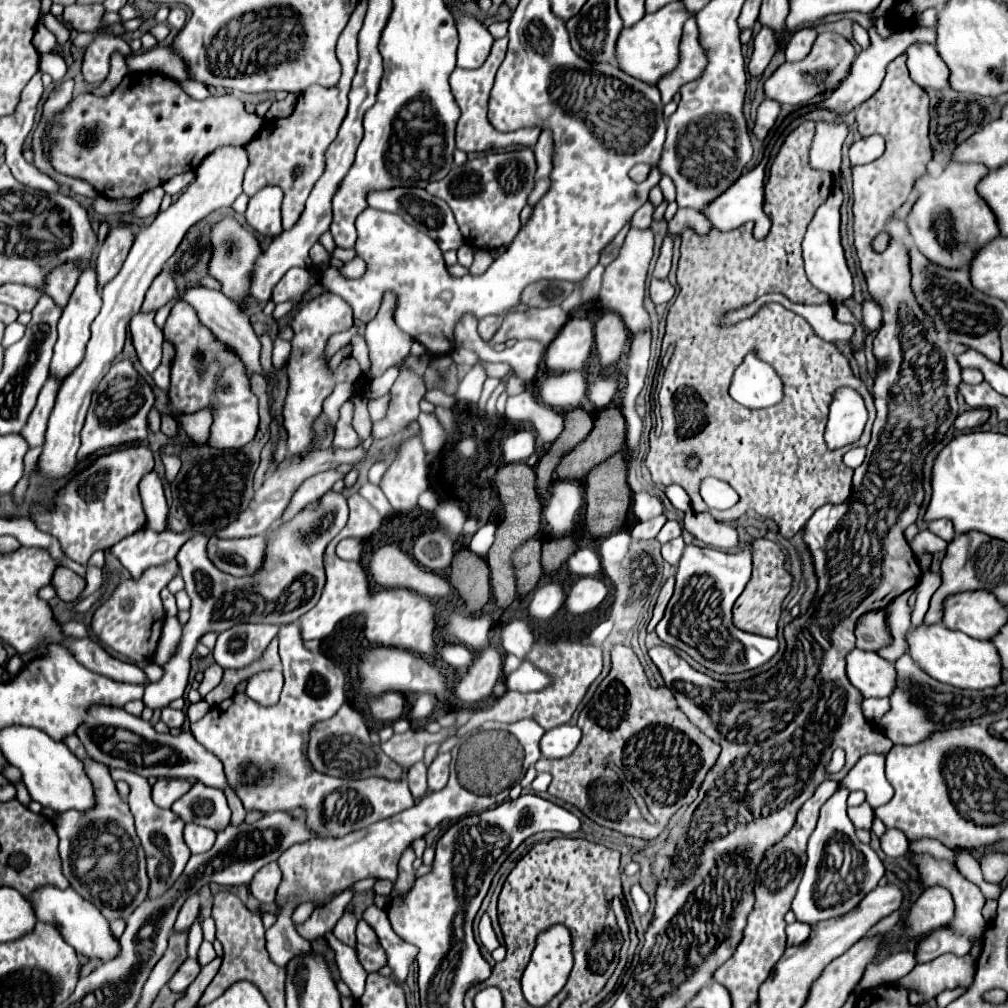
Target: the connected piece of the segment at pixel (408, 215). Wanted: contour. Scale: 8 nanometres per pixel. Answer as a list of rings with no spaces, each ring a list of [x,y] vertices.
[[[391,188],[387,192],[373,192],[371,196],[367,196],[369,206],[377,208],[377,210],[387,210],[387,212],[395,212],[401,218],[405,216],[405,220],[413,226],[417,226],[421,232],[425,232],[427,236],[431,236],[435,242],[439,242],[439,248],[443,252],[447,250],[457,250],[463,246],[463,234],[453,218],[451,208],[447,208],[447,204],[441,198],[435,198],[431,194],[427,194],[423,188]]]

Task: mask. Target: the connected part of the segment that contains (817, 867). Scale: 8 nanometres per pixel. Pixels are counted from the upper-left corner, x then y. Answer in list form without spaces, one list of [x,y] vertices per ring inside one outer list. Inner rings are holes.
[[[845,786],[835,790],[835,794],[823,804],[817,828],[809,838],[805,874],[791,902],[791,910],[797,922],[813,926],[821,920],[851,912],[885,874],[881,858],[869,844],[861,844],[855,836],[855,828],[851,828],[851,820],[847,816],[847,796],[849,790]]]

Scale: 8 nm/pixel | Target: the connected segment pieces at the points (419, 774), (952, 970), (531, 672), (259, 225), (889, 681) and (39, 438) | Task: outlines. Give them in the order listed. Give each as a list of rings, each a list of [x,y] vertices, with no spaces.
[[[423,762],[415,764],[411,770],[409,770],[409,776],[407,776],[407,782],[409,782],[409,788],[411,788],[411,794],[415,800],[423,798],[427,794],[427,766]]]
[[[943,954],[943,956],[939,956],[939,958],[935,958],[927,964],[917,964],[907,976],[896,982],[896,986],[909,989],[909,1002],[919,1004],[919,1002],[933,1000],[943,990],[951,990],[951,988],[957,988],[957,986],[969,986],[971,982],[973,982],[971,960],[967,960],[967,956],[959,958],[959,956]]]
[[[523,662],[515,672],[505,676],[505,686],[507,690],[517,690],[517,692],[535,692],[543,690],[549,684],[549,676],[539,672],[535,666]]]
[[[275,186],[259,190],[247,206],[245,222],[263,236],[279,236],[283,232],[281,228],[281,200],[283,192]]]
[[[851,650],[845,658],[847,678],[863,698],[887,698],[895,686],[895,668],[875,652]]]
[[[47,380],[41,394],[39,394],[39,400],[25,424],[25,428],[21,430],[25,442],[29,448],[35,448],[35,446],[41,446],[43,444],[43,432],[47,430],[47,416],[51,414],[51,408],[55,404],[55,392],[59,388],[55,388],[55,380]]]

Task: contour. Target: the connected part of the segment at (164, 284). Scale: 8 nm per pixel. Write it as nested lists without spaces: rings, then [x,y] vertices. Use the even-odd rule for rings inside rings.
[[[163,270],[151,284],[151,288],[147,290],[147,296],[145,296],[145,302],[141,306],[143,312],[149,312],[149,310],[159,310],[163,304],[167,304],[173,296],[177,296],[177,288],[175,288],[175,278],[173,278],[173,272],[171,270]]]

